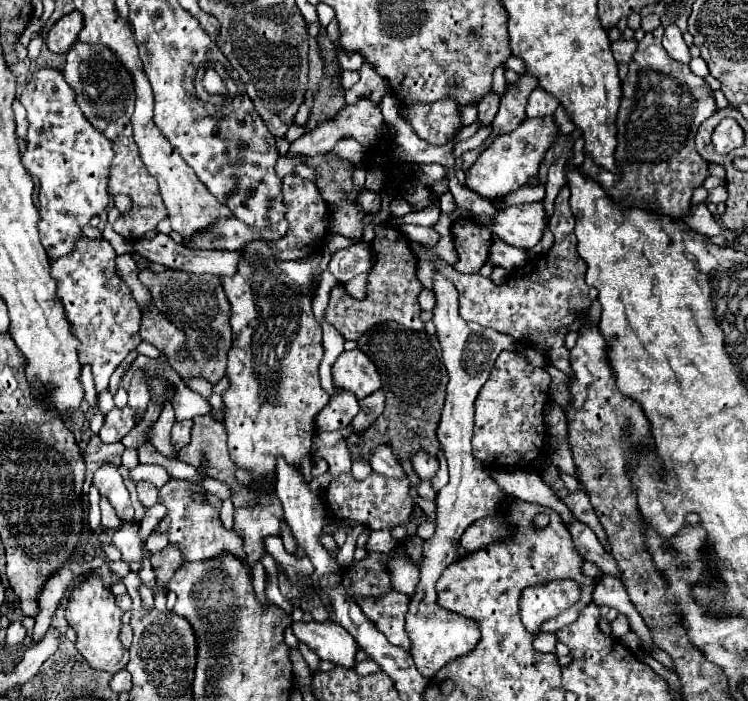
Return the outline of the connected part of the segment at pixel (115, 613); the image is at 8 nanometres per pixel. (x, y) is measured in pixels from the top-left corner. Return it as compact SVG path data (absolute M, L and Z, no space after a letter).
M89 579L81 587L77 587L69 599L65 617L69 625L77 631L77 643L75 643L77 651L87 659L89 665L93 665L93 669L115 674L127 665L129 651L119 641L123 611L117 609L115 597L111 595L109 589L101 585L101 581Z

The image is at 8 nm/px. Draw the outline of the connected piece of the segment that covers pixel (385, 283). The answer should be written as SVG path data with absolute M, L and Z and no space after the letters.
M379 225L379 233L375 233L375 239L371 243L377 263L373 265L369 279L367 279L367 297L355 299L345 293L345 285L335 285L329 293L329 305L325 311L325 319L345 337L355 339L365 333L365 329L371 329L379 323L395 321L399 325L405 325L407 329L423 331L425 323L421 321L421 307L419 307L419 293L423 285L419 283L415 271L417 271L417 257L409 249L409 241L403 233L397 233L391 225Z

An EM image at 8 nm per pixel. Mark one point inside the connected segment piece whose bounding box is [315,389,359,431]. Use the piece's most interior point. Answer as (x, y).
(343, 406)

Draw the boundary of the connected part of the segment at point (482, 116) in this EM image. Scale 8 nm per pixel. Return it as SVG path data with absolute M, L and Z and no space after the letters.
M495 91L487 93L485 97L481 97L477 107L479 107L479 121L483 125L489 125L493 121L493 117L495 117L497 109L499 109L499 95Z

